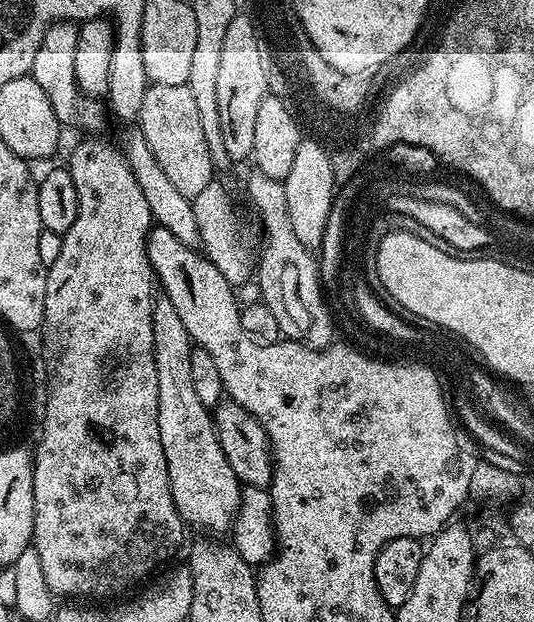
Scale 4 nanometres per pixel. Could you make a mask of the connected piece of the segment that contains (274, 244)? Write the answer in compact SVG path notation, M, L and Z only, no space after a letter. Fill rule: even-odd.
M256 170L248 178L248 194L260 211L267 237L263 250L261 248L258 254L256 281L267 308L275 316L274 320L283 333L281 335L312 349L333 345L334 322L322 294L319 263L311 249L302 244L294 233L283 183Z

